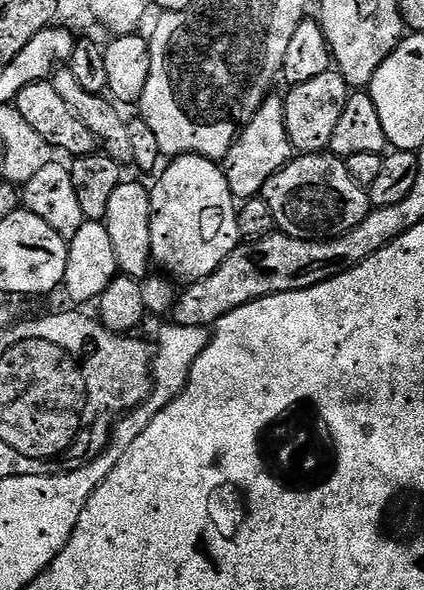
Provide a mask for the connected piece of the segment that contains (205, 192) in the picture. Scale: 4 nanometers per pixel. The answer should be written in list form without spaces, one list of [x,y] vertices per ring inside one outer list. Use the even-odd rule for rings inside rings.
[[[191,154],[173,157],[167,164],[170,165],[166,169],[161,169],[162,177],[150,188],[152,260],[157,267],[159,264],[163,268],[159,268],[163,273],[169,274],[175,281],[203,280],[208,278],[208,274],[212,274],[212,270],[222,265],[224,258],[228,258],[228,254],[232,254],[232,250],[236,250],[243,239],[242,227],[238,225],[239,209],[228,186],[226,173],[215,161],[209,160],[207,156]]]

